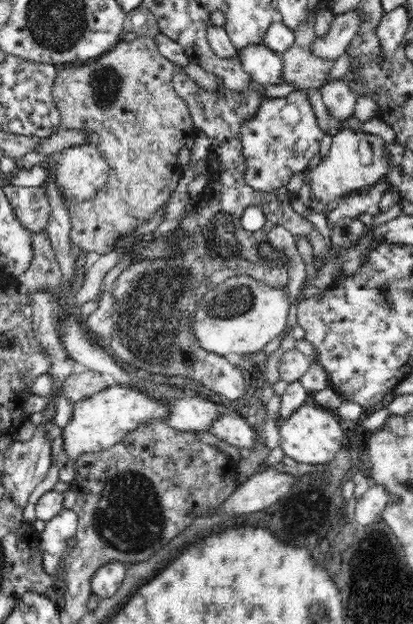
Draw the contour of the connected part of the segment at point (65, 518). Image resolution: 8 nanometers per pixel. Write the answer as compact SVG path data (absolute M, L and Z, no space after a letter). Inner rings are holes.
M63 508L56 517L45 523L40 533L40 554L43 570L53 580L59 576L60 567L69 550L66 541L76 535L78 527L77 513L74 509Z

